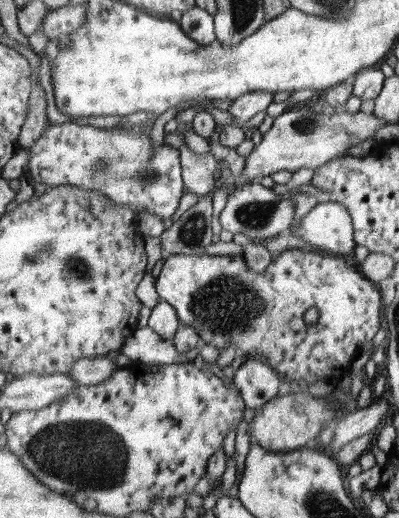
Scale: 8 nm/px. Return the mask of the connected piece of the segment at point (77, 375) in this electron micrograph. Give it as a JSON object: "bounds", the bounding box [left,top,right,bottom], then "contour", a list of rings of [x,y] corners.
{"bounds":[69,357,119,385],"contour":[[[114,357],[79,358],[69,370],[69,375],[81,385],[96,385],[111,378],[119,367]]]}

